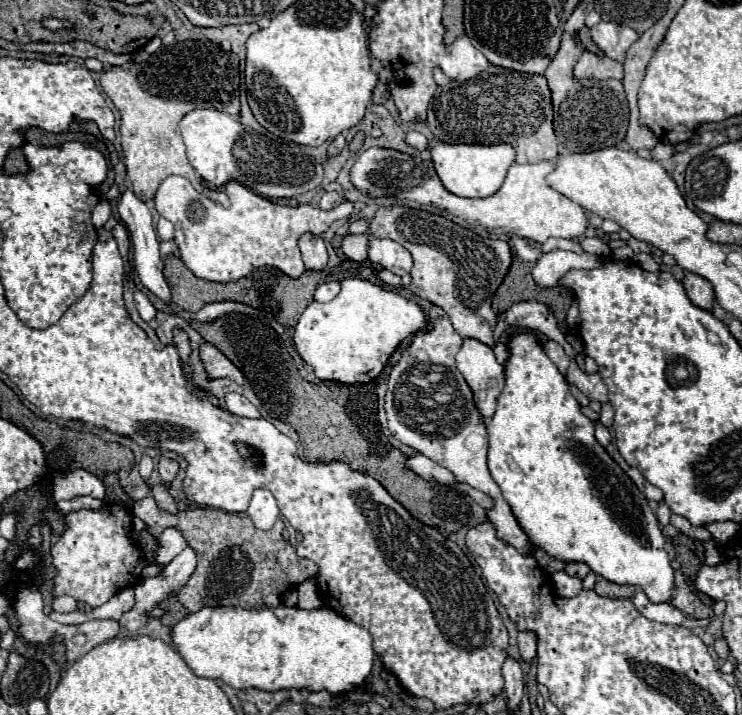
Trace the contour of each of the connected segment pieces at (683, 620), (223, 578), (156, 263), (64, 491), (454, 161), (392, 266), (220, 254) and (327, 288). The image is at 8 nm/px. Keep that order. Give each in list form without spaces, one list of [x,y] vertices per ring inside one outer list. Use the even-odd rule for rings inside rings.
[[[642,588],[636,590],[632,602],[640,614],[644,614],[648,620],[654,620],[660,624],[678,624],[678,626],[686,626],[686,628],[704,628],[704,630],[710,626],[708,618],[690,618],[684,612],[680,612],[676,606],[672,606],[670,602],[656,604],[656,602],[648,600],[648,596],[644,594]]]
[[[154,499],[136,501],[132,514],[146,522],[152,536],[160,536],[164,528],[176,528],[186,538],[188,546],[196,552],[196,570],[190,580],[178,590],[178,602],[188,612],[198,612],[202,606],[240,606],[276,608],[282,604],[282,594],[316,576],[318,566],[312,560],[298,558],[290,542],[284,540],[284,520],[278,518],[272,530],[258,530],[248,516],[230,514],[216,508],[188,508],[178,504],[178,514],[160,510]]]
[[[126,190],[126,192],[120,196],[120,200],[118,200],[118,212],[120,212],[120,218],[122,218],[122,222],[126,224],[126,228],[128,228],[128,232],[130,232],[130,238],[132,238],[132,244],[134,244],[134,250],[132,250],[132,254],[134,254],[134,264],[136,264],[134,268],[136,268],[136,272],[138,272],[138,276],[140,276],[140,282],[142,282],[152,294],[156,294],[162,302],[170,304],[170,302],[172,302],[172,300],[170,300],[170,288],[168,288],[168,284],[166,284],[166,280],[164,280],[164,274],[162,274],[164,264],[162,264],[162,258],[160,258],[158,236],[156,236],[156,230],[154,230],[154,226],[152,226],[152,214],[150,214],[148,206],[146,206],[142,200],[138,200],[132,190]]]
[[[74,470],[68,474],[54,474],[52,476],[52,496],[54,500],[70,500],[74,496],[94,496],[94,498],[104,498],[106,490],[102,482],[84,470]]]
[[[438,142],[432,150],[432,162],[448,192],[466,198],[492,196],[504,182],[516,152],[510,144],[444,144]]]
[[[369,232],[368,235],[368,260],[378,262],[380,266],[386,266],[386,270],[394,274],[408,274],[412,268],[412,256],[410,252],[388,238],[376,238]]]
[[[168,176],[154,198],[160,216],[170,220],[176,228],[174,242],[180,248],[180,260],[184,266],[198,278],[212,282],[236,282],[260,266],[272,266],[290,278],[300,278],[306,268],[298,250],[298,238],[306,232],[312,232],[314,236],[324,234],[334,220],[348,218],[354,208],[348,200],[328,212],[310,204],[290,208],[270,202],[236,180],[228,182],[224,192],[230,199],[230,208],[222,208],[204,194],[196,192],[190,180],[182,176]]]
[[[324,282],[316,288],[316,294],[314,294],[314,300],[318,302],[330,302],[338,296],[340,292],[340,282]]]

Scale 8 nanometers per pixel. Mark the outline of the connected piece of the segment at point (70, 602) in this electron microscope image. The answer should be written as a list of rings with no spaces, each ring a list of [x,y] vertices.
[[[58,596],[58,598],[54,598],[52,608],[56,612],[74,612],[76,610],[76,600],[72,596]]]

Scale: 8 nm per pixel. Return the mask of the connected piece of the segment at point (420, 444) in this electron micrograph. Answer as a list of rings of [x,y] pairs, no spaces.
[[[432,306],[428,312],[428,330],[422,330],[414,336],[412,344],[404,350],[400,362],[388,376],[388,392],[384,404],[388,428],[400,442],[452,470],[458,482],[466,482],[472,488],[488,494],[494,504],[490,510],[486,510],[486,516],[494,524],[496,536],[512,544],[520,554],[526,554],[530,542],[486,466],[486,422],[474,404],[470,386],[456,368],[454,356],[458,354],[458,342],[462,342],[462,336],[454,330],[448,314],[442,308]]]

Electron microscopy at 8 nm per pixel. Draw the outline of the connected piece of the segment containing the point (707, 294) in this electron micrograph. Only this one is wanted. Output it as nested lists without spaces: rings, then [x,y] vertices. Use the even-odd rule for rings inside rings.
[[[686,274],[682,280],[688,298],[692,300],[692,304],[696,304],[702,310],[712,310],[712,302],[714,302],[714,290],[712,284],[708,280],[704,280],[698,274]]]

